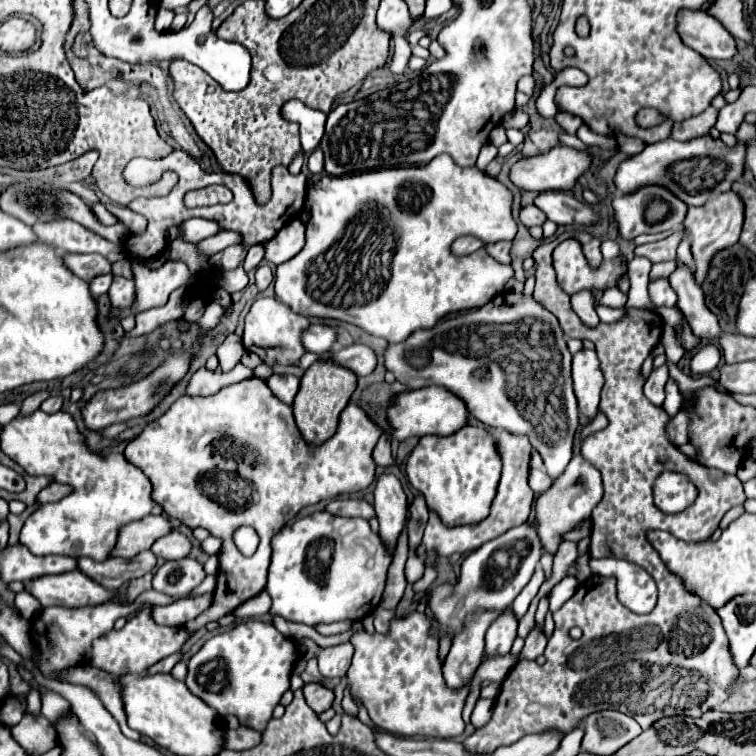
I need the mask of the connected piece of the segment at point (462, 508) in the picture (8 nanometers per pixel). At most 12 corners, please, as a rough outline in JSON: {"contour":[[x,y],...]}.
{"contour":[[422,436],[410,484],[448,526],[488,514],[500,480],[494,436]]}

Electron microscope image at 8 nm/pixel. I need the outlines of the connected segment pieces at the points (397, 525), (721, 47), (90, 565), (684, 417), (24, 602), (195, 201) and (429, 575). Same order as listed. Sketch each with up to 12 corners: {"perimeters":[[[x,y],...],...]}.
{"perimeters":[[[382,474],[374,490],[380,540],[394,554],[406,526],[406,494]],[[680,10],[680,38],[708,60],[734,58],[736,38],[706,10]],[[148,550],[136,560],[80,560],[80,572],[118,590],[156,568]],[[678,412],[668,424],[668,436],[676,446],[690,440],[690,412]],[[28,592],[16,594],[16,608],[32,618],[40,612],[40,602]],[[202,189],[188,192],[186,206],[226,204],[228,196],[202,196]],[[426,568],[424,576],[413,584],[416,593],[426,591],[435,581],[437,572]]]}

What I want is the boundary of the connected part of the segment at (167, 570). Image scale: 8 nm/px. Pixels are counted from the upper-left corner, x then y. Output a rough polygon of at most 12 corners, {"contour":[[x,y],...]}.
{"contour":[[194,558],[164,562],[152,586],[184,598],[206,578]]}

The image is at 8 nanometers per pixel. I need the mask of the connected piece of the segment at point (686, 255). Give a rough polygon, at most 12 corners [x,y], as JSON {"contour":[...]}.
{"contour":[[686,234],[677,248],[677,260],[695,275],[690,237]]}

